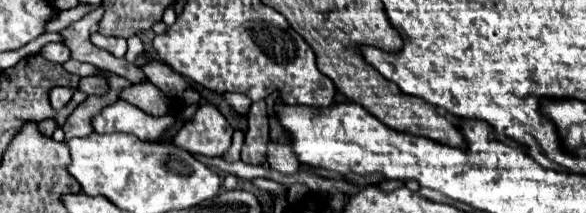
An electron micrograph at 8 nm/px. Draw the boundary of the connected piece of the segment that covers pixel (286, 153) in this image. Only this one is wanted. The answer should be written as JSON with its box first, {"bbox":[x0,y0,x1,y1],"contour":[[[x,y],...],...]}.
{"bbox":[266,143,300,175],"contour":[[[270,143],[266,155],[268,155],[268,163],[270,163],[270,167],[274,171],[288,173],[288,175],[300,171],[300,163],[292,155],[292,149],[288,145],[274,145],[274,143]]]}

